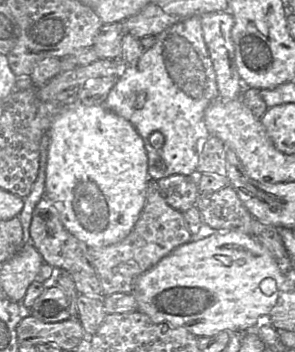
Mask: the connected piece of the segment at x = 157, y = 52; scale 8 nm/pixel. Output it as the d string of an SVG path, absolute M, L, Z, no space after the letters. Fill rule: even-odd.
M192 16L156 35L154 45L143 52L135 65L123 66L103 105L129 121L142 137L150 179L158 181L173 174L196 178L199 151L210 136L204 113L218 95L216 74L203 38L201 16ZM154 131L164 136L160 148L150 143L149 137ZM159 156L165 162L165 170L155 166Z

